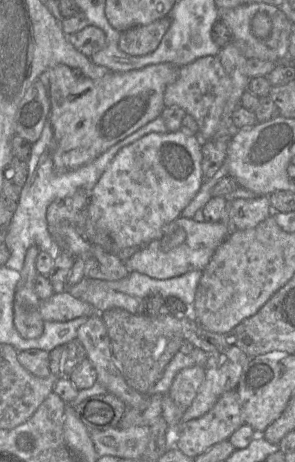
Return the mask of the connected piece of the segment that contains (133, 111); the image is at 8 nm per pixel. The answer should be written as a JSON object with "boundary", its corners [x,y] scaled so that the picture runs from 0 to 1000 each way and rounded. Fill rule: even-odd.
{"boundary":[[[576,136],[502,141],[481,149],[427,156],[373,156],[339,171],[264,167],[247,149],[200,139],[159,156],[173,236],[166,262],[180,279],[186,323],[180,368],[193,379],[254,368],[322,346],[373,318],[424,301],[471,277],[546,249],[563,188],[603,165],[603,145]]]}

